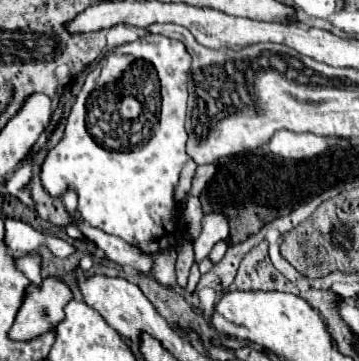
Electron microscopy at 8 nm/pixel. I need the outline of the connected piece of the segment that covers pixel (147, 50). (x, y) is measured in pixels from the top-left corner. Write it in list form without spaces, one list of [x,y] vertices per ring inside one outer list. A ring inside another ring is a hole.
[[[145,35],[133,43],[111,49],[101,59],[101,71],[87,75],[87,81],[77,95],[77,101],[69,113],[65,139],[47,153],[41,165],[41,185],[53,197],[61,199],[67,189],[77,191],[77,211],[83,221],[101,229],[107,235],[115,235],[129,245],[135,245],[143,253],[157,253],[173,247],[177,231],[183,229],[177,223],[177,205],[173,201],[173,189],[179,181],[183,165],[189,161],[185,153],[185,111],[187,111],[187,75],[191,57],[185,45],[165,35]],[[143,113],[151,113],[151,119],[141,119]]]

